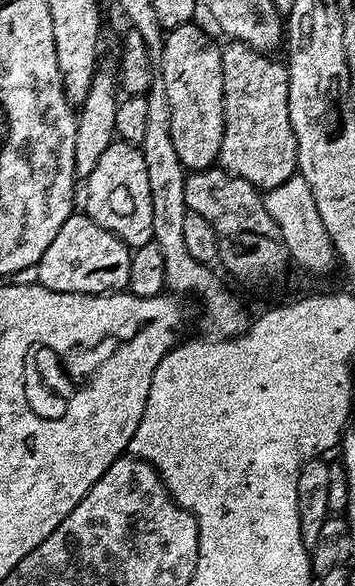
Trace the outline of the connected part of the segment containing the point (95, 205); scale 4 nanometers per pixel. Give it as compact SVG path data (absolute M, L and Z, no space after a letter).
M119 139L113 140L112 145L102 151L102 159L98 159L94 171L90 171L90 175L83 182L82 197L83 193L82 209L86 216L94 219L98 227L106 227L106 231L118 235L118 239L122 239L122 243L126 243L129 249L134 250L153 241L154 203L150 203L150 178L146 175L146 159L140 154L137 146L128 145Z

